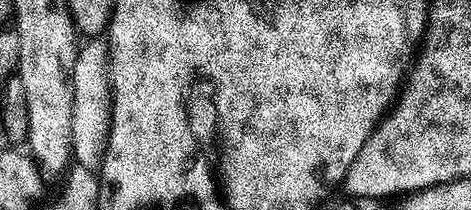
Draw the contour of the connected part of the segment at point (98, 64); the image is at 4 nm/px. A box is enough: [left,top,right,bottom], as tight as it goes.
[71,39,111,170]

